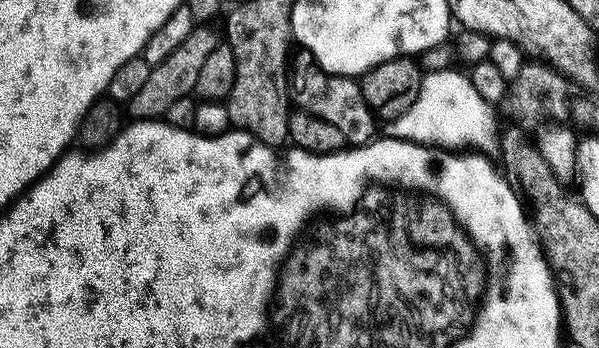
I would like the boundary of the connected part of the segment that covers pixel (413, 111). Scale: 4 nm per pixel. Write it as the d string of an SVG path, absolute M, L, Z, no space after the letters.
M449 70L446 72L424 72L420 77L420 89L418 90L418 98L414 102L414 106L410 106L410 110L406 110L406 114L398 114L398 118L387 121L382 128L383 135L393 140L411 140L414 144L439 146L444 150L479 150L484 154L495 153L498 148L498 127L496 128L496 118L492 114L492 112L494 112L493 105L487 104L482 98L482 94L478 94L478 90L474 90L471 75L464 73L463 76L462 73L456 71L457 70Z

